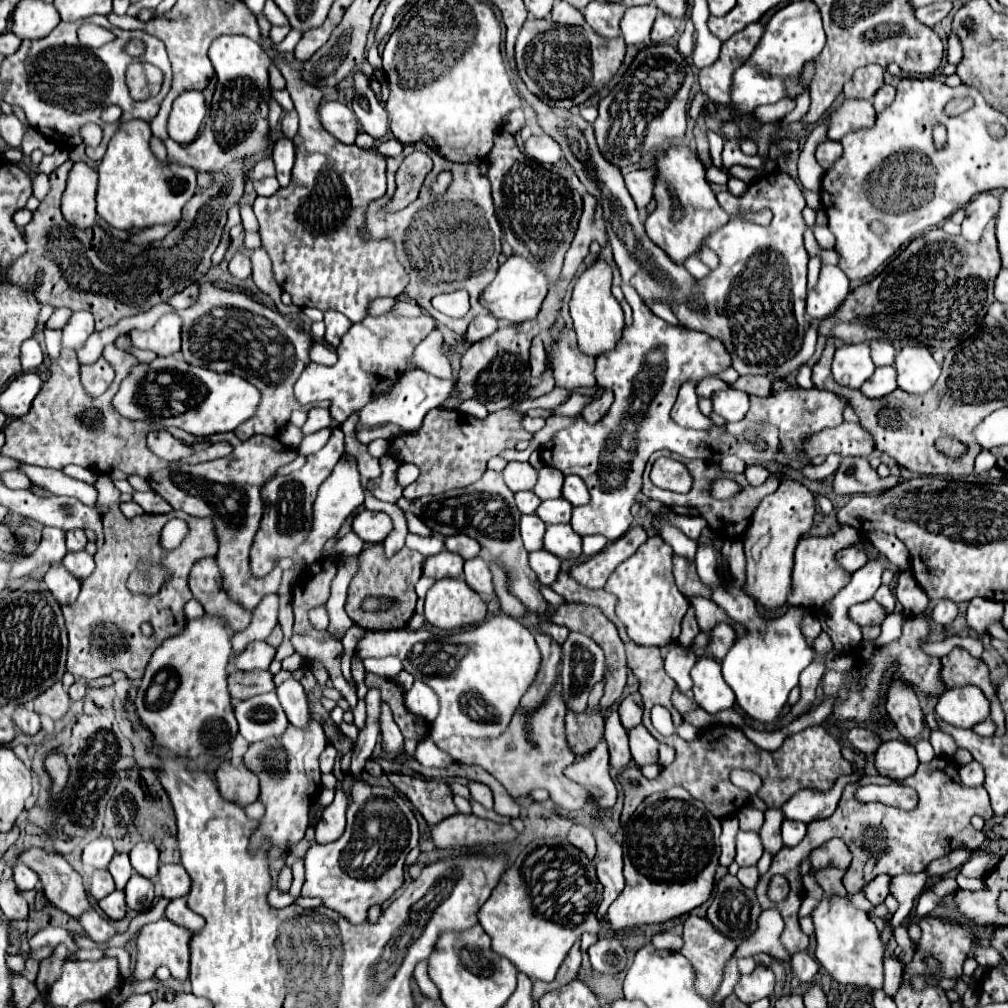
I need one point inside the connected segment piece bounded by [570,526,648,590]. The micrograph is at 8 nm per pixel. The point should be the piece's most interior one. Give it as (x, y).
(594, 573)

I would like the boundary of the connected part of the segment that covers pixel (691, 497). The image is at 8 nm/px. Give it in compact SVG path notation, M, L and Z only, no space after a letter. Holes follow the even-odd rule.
M661 450L654 452L645 467L643 472L643 483L642 483L642 493L646 494L650 500L658 500L658 502L662 502L662 504L666 504L670 510L674 510L676 514L686 514L686 516L702 516L706 522L708 522L708 526L710 526L710 530L720 538L720 540L726 540L726 538L739 538L743 536L744 531L747 529L748 524L750 522L750 518L752 518L752 512L756 510L756 506L758 506L758 502L764 498L764 496L768 496L768 494L772 494L776 488L778 488L778 480L776 480L776 476L770 476L766 482L764 482L764 486L758 486L758 488L752 488L748 482L746 482L746 478L744 478L744 474L728 474L728 472L722 472L720 468L718 468L718 472L712 472L712 470L704 470L704 474L702 476L694 476L694 486L692 486L692 490L688 492L688 494L676 494L676 492L670 492L670 490L662 490L662 488L656 488L654 484L652 484L650 478L648 478L648 474L650 474L653 463L661 457ZM722 476L730 476L730 480L734 480L734 482L738 482L740 484L740 492L736 494L736 496L732 496L732 498L726 498L726 500L716 500L716 498L712 498L712 494L708 492L710 490L710 482L712 480L718 480L718 478L722 478Z

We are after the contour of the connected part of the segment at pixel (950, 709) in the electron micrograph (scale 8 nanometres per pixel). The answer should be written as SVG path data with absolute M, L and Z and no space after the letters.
M976 686L946 690L936 704L936 716L956 728L972 728L990 714L990 702Z

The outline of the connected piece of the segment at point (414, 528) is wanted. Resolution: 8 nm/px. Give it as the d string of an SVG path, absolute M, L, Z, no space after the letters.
M406 512L404 518L406 518L406 522L408 522L410 532L416 532L416 534L420 534L420 536L430 536L430 534L432 534L432 532L424 526L424 522L420 522L420 520L418 520L416 516L412 516L410 512Z

